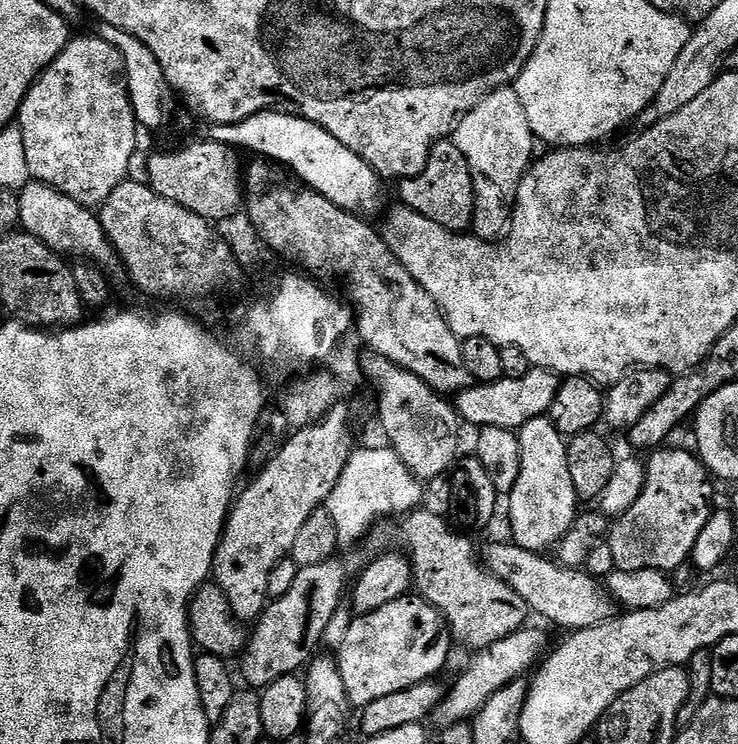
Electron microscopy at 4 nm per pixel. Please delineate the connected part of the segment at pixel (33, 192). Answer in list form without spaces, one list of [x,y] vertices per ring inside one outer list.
[[[29,182],[19,189],[18,214],[20,215],[20,228],[29,236],[38,238],[48,248],[53,248],[65,258],[80,256],[81,261],[91,262],[99,266],[108,266],[114,260],[112,244],[100,225],[99,215],[93,209],[74,202],[66,194],[54,190],[45,184]]]

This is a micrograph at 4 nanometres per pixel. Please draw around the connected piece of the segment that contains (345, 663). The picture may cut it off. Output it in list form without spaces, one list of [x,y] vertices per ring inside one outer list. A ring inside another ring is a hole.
[[[419,598],[395,600],[390,602],[390,606],[382,606],[382,610],[357,615],[349,623],[343,636],[339,637],[338,644],[342,686],[346,686],[349,705],[356,710],[364,709],[370,702],[374,702],[374,698],[386,698],[386,694],[398,694],[424,680],[439,677],[439,672],[441,674],[445,671],[447,655],[454,647],[444,616],[432,604]]]

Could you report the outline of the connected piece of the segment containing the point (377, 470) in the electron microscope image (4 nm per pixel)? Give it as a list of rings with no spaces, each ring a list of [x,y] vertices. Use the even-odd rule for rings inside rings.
[[[357,447],[346,462],[346,470],[342,470],[342,478],[338,478],[338,486],[334,486],[334,490],[330,490],[326,511],[330,514],[330,518],[334,518],[341,549],[352,548],[359,540],[361,543],[377,524],[387,521],[389,518],[399,518],[407,513],[415,512],[423,505],[420,503],[424,500],[425,485],[416,479],[416,475],[401,462],[398,454],[392,451],[391,447],[383,447]]]

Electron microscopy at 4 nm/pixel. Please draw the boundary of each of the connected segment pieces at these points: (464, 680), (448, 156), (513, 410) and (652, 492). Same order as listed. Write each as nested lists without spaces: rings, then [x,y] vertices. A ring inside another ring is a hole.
[[[525,626],[505,640],[494,642],[494,646],[479,649],[471,657],[469,668],[455,677],[452,688],[450,686],[445,691],[444,700],[436,707],[434,720],[437,720],[437,725],[440,728],[449,728],[471,721],[472,717],[480,713],[482,706],[486,706],[486,702],[490,702],[490,698],[494,698],[494,694],[502,690],[502,686],[521,679],[525,675],[523,672],[528,667],[531,669],[545,655],[549,647],[547,644],[548,636],[542,629]]]
[[[451,139],[439,140],[430,150],[424,173],[412,180],[399,181],[398,188],[399,203],[422,214],[422,218],[430,218],[430,222],[438,222],[438,226],[451,232],[464,234],[471,229],[472,219],[476,217],[474,182],[470,166],[466,166],[466,158],[462,158],[462,150],[458,150],[458,146]]]
[[[533,368],[522,378],[510,378],[493,384],[476,384],[455,397],[454,407],[465,425],[473,424],[479,430],[498,426],[519,430],[526,422],[539,416],[547,416],[550,406],[560,389],[561,377],[545,368]]]
[[[661,447],[649,455],[652,457],[646,460],[644,485],[642,494],[638,494],[638,502],[623,512],[607,533],[606,543],[610,546],[610,554],[614,554],[618,572],[658,570],[672,574],[675,568],[689,563],[698,534],[712,516],[713,481],[708,469],[699,455],[672,447]]]

